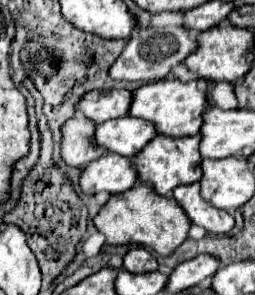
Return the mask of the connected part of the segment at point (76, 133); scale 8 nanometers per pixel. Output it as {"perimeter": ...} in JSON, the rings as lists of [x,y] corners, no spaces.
{"perimeter":[[[84,116],[70,118],[62,124],[62,144],[60,156],[68,166],[86,168],[92,160],[100,158],[104,148],[96,148],[94,144],[94,122]]]}

